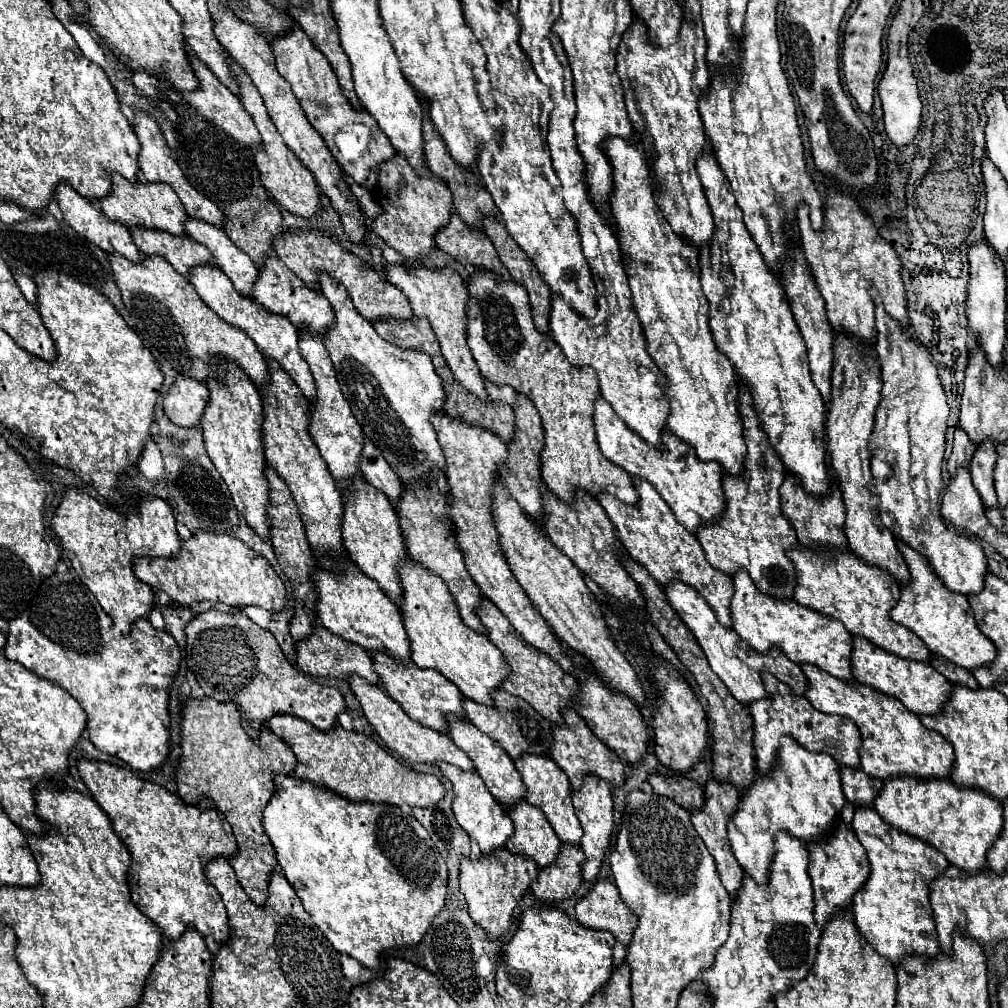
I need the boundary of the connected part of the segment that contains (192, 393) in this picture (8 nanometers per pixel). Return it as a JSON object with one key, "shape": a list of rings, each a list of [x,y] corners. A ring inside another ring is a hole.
{"shape":[[[178,378],[168,394],[162,398],[164,414],[178,426],[192,428],[198,426],[200,414],[208,404],[208,388],[204,382],[194,378]]]}

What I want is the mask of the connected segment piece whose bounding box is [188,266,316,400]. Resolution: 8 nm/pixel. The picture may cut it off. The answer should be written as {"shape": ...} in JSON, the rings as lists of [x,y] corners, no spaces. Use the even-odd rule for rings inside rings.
{"shape":[[[198,266],[190,270],[188,280],[192,282],[194,290],[198,292],[198,296],[228,324],[242,328],[258,346],[258,350],[266,356],[266,358],[274,358],[276,362],[280,362],[280,366],[292,376],[292,380],[298,384],[298,388],[306,394],[308,400],[316,398],[316,386],[312,382],[312,374],[308,370],[308,364],[300,358],[298,352],[298,328],[284,318],[282,314],[272,314],[270,310],[266,310],[262,304],[258,304],[254,298],[244,298],[240,296],[230,278],[218,268],[218,266]]]}

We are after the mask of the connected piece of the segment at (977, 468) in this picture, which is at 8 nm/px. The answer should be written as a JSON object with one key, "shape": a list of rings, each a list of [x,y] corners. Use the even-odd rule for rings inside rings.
{"shape":[[[986,440],[978,444],[972,462],[970,462],[970,474],[976,490],[982,496],[984,506],[996,506],[996,490],[994,490],[994,464],[996,464],[996,450],[992,440]]]}

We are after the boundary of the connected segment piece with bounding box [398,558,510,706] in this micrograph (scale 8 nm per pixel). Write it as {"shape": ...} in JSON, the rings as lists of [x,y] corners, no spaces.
{"shape":[[[410,558],[398,564],[398,576],[402,586],[400,612],[410,640],[412,662],[420,668],[438,670],[452,684],[456,684],[466,698],[494,706],[490,690],[502,686],[502,680],[510,674],[500,650],[486,638],[486,634],[480,634],[462,622],[450,590],[446,590],[444,582],[432,574],[432,570]]]}

